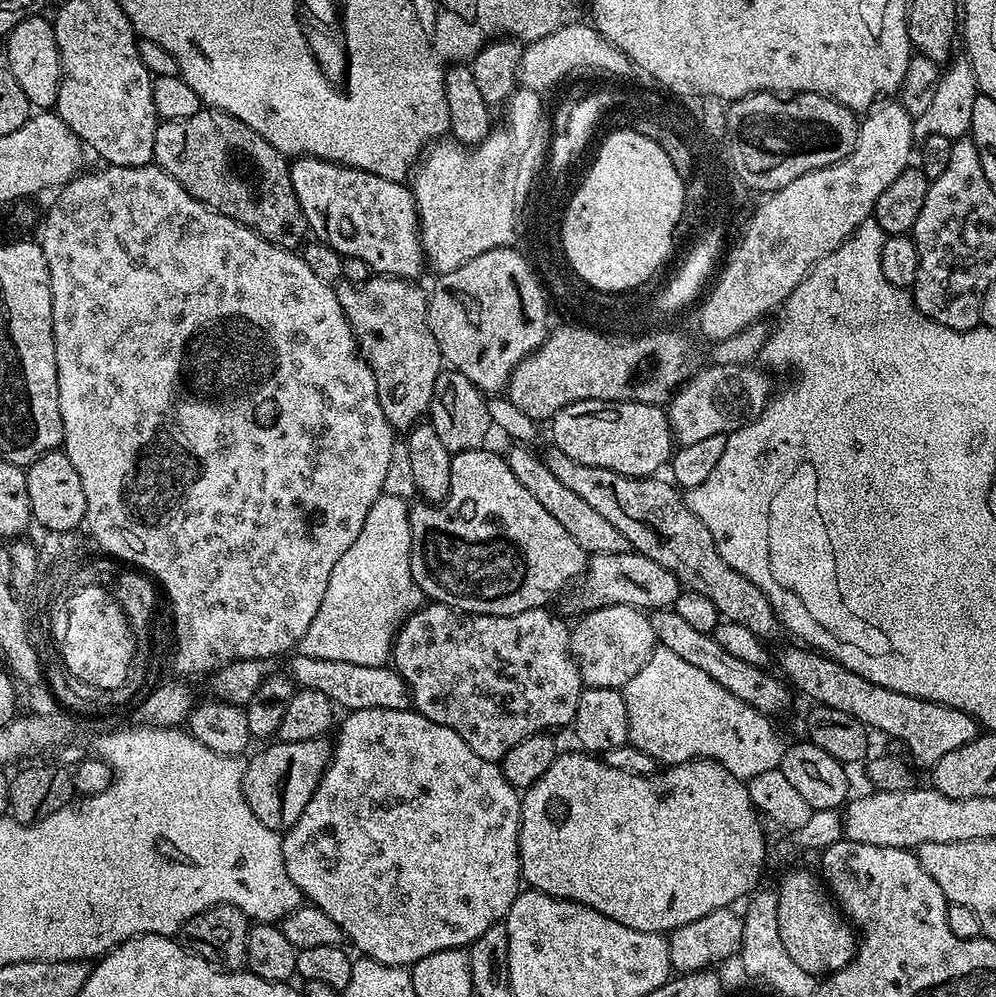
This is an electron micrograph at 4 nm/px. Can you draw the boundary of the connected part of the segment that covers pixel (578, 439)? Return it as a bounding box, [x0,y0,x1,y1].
[550,400,674,477]

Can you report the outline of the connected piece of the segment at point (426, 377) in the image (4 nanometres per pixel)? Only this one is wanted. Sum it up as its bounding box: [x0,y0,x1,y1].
[335,274,442,430]

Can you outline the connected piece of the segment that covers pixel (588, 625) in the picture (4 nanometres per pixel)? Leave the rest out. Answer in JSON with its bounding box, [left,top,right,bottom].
[570,604,657,689]

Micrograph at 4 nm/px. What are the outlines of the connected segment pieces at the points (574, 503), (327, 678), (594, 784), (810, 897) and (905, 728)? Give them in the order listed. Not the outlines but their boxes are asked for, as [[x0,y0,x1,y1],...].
[[506,447,629,556],[290,654,412,713],[520,750,770,934],[778,872,857,974],[778,642,978,765]]

